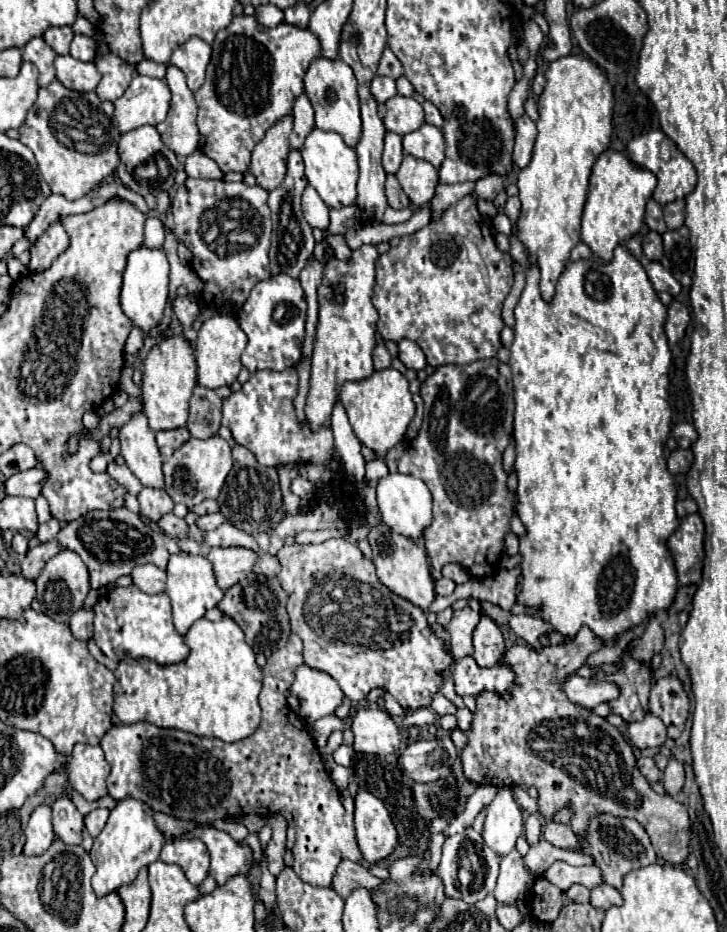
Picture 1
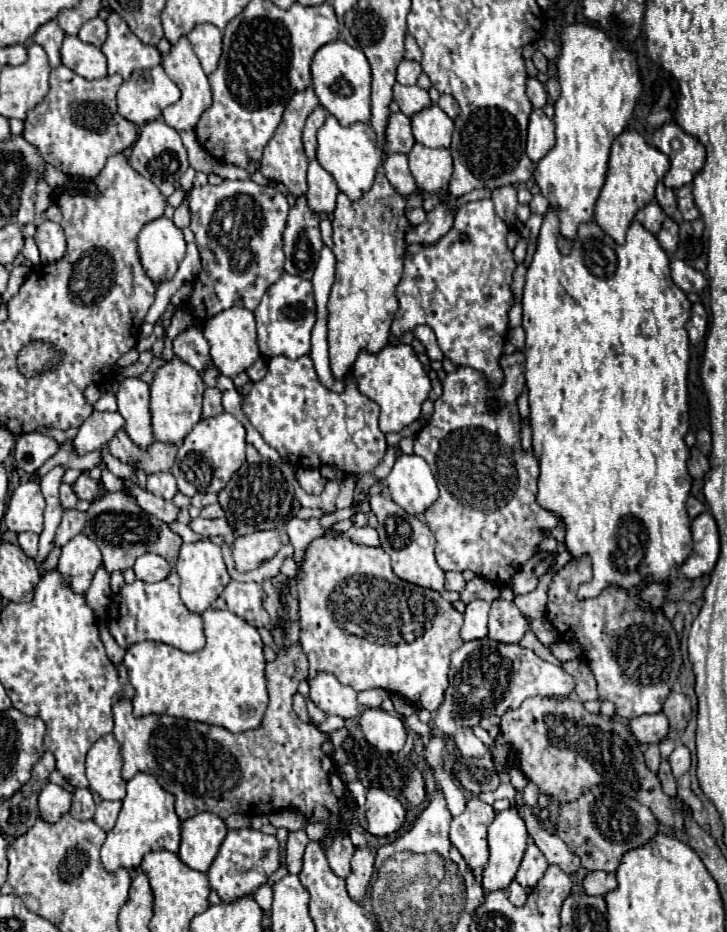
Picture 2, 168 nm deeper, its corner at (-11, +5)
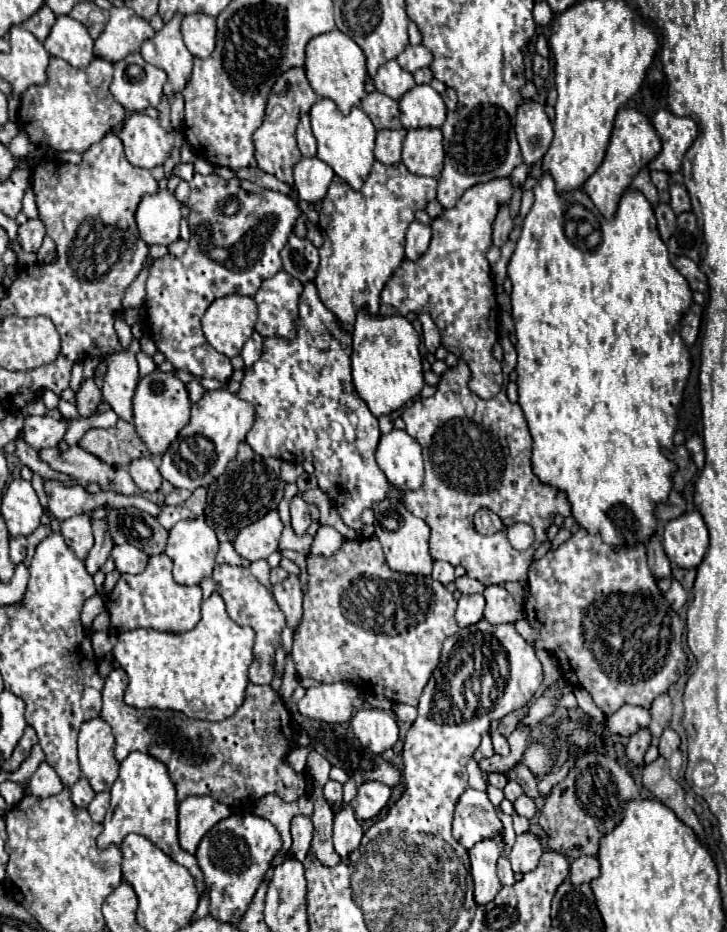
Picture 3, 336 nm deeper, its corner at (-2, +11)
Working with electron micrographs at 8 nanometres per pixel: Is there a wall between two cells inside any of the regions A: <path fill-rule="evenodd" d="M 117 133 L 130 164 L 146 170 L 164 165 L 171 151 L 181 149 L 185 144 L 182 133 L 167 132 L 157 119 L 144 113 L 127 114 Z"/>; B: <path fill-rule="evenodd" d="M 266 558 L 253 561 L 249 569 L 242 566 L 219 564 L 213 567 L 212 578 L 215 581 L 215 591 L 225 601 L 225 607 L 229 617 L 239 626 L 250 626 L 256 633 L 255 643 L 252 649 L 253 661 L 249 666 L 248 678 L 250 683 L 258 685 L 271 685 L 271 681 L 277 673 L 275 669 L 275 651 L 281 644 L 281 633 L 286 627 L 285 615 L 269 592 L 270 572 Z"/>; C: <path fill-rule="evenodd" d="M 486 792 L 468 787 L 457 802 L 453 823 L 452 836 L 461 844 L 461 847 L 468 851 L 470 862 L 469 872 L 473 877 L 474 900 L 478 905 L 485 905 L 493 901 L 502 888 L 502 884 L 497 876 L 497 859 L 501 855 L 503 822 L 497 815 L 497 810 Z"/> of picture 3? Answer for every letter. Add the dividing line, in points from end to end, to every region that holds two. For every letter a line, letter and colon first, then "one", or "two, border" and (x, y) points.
A: one
B: two, border (247, 569), (258, 579), (268, 587)
C: two, border (500, 838), (483, 839), (467, 850)

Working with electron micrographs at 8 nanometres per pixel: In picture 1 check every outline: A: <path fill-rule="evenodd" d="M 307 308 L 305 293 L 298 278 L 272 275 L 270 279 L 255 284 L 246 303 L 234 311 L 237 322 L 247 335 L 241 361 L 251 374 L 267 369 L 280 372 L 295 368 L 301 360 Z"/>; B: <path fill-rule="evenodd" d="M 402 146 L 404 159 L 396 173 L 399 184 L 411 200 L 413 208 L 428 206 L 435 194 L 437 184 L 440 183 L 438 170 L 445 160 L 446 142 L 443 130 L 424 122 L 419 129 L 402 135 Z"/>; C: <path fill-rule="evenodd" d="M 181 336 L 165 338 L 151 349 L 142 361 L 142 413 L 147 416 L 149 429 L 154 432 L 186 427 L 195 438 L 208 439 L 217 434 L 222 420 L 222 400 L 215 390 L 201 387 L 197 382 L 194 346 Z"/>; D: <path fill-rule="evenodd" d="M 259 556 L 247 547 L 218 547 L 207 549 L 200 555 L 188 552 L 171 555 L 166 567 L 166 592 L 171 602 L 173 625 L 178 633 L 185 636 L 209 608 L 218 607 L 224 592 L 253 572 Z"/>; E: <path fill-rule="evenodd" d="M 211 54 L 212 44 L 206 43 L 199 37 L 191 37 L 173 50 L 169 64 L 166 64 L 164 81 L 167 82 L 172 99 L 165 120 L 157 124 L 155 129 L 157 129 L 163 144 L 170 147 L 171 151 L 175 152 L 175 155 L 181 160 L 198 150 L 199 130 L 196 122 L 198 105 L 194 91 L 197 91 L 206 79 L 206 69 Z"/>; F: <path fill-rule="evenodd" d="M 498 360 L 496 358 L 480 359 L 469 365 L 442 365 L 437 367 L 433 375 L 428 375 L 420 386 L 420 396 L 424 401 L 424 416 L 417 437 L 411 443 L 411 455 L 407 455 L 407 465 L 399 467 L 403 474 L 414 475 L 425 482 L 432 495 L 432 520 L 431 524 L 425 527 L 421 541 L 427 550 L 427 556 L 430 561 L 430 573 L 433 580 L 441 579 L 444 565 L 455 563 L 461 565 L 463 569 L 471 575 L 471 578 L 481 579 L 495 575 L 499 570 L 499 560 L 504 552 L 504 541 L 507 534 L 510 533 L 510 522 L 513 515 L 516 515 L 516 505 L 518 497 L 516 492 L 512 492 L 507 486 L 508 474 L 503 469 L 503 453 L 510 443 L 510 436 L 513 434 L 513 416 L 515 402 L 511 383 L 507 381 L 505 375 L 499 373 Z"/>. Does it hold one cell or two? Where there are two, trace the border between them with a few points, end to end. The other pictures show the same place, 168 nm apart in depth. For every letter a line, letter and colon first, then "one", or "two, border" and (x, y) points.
A: one
B: two, border (404, 154), (412, 154), (423, 158), (437, 170)
C: two, border (198, 384), (193, 389), (189, 399), (186, 426)
D: two, border (205, 554), (212, 565), (216, 582), (223, 592)
E: two, border (169, 64), (173, 63), (185, 75), (186, 85), (193, 92)
F: one

